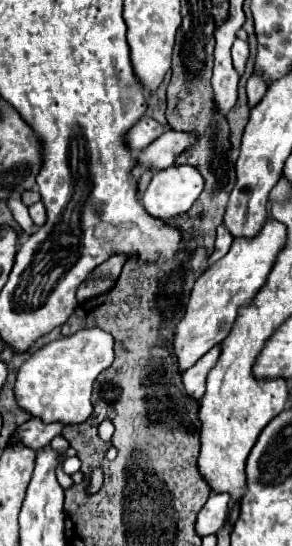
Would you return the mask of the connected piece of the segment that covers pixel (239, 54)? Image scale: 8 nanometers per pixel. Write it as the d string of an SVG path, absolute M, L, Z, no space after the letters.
M236 38L236 40L234 40L234 46L232 46L232 60L234 60L234 70L236 70L240 76L244 74L244 68L246 68L248 56L250 56L248 42Z

